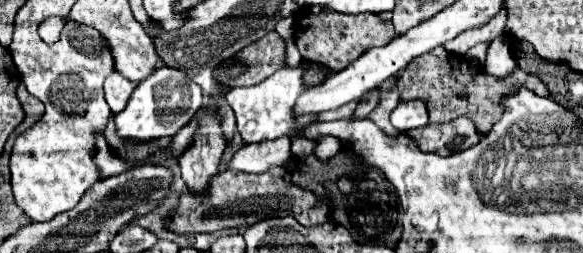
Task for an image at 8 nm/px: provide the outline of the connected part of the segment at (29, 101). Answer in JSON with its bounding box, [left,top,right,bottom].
[17,84,43,120]

